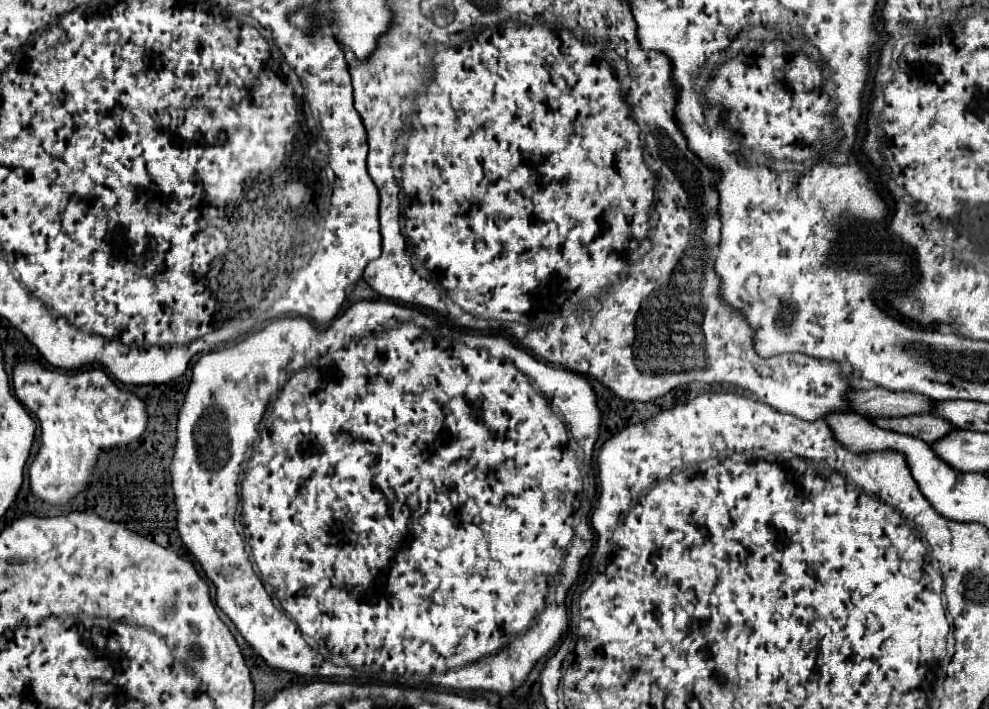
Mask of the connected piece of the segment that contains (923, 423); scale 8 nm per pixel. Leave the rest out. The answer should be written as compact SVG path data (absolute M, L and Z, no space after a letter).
M930 414L902 416L902 418L874 418L870 422L874 426L878 426L878 428L900 432L900 434L908 434L908 436L920 438L920 440L924 440L928 444L932 444L938 438L946 436L948 430L950 432L954 430L954 426L950 426L946 420L940 420L938 416L930 416Z

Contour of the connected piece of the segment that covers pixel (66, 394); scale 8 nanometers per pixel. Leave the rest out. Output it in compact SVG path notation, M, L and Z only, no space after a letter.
M22 358L12 372L18 400L38 418L42 446L28 468L30 490L52 506L64 506L90 488L96 460L102 450L138 440L148 426L144 400L122 390L106 370L44 370L40 362Z

